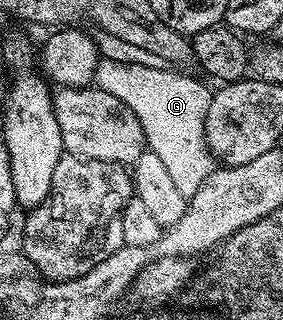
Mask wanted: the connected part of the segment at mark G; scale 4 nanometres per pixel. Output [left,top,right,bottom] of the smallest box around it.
[95,60,215,198]

